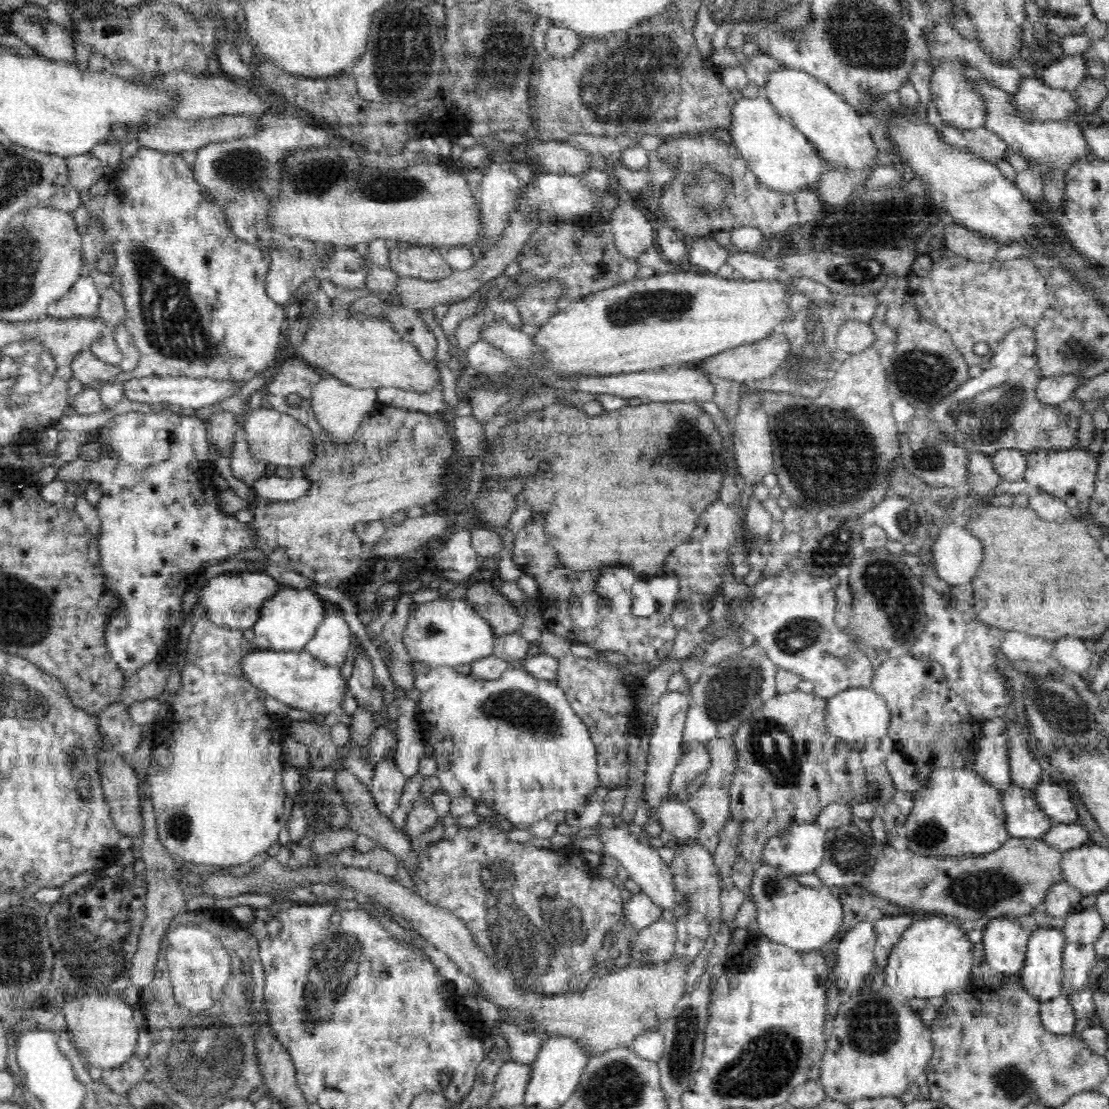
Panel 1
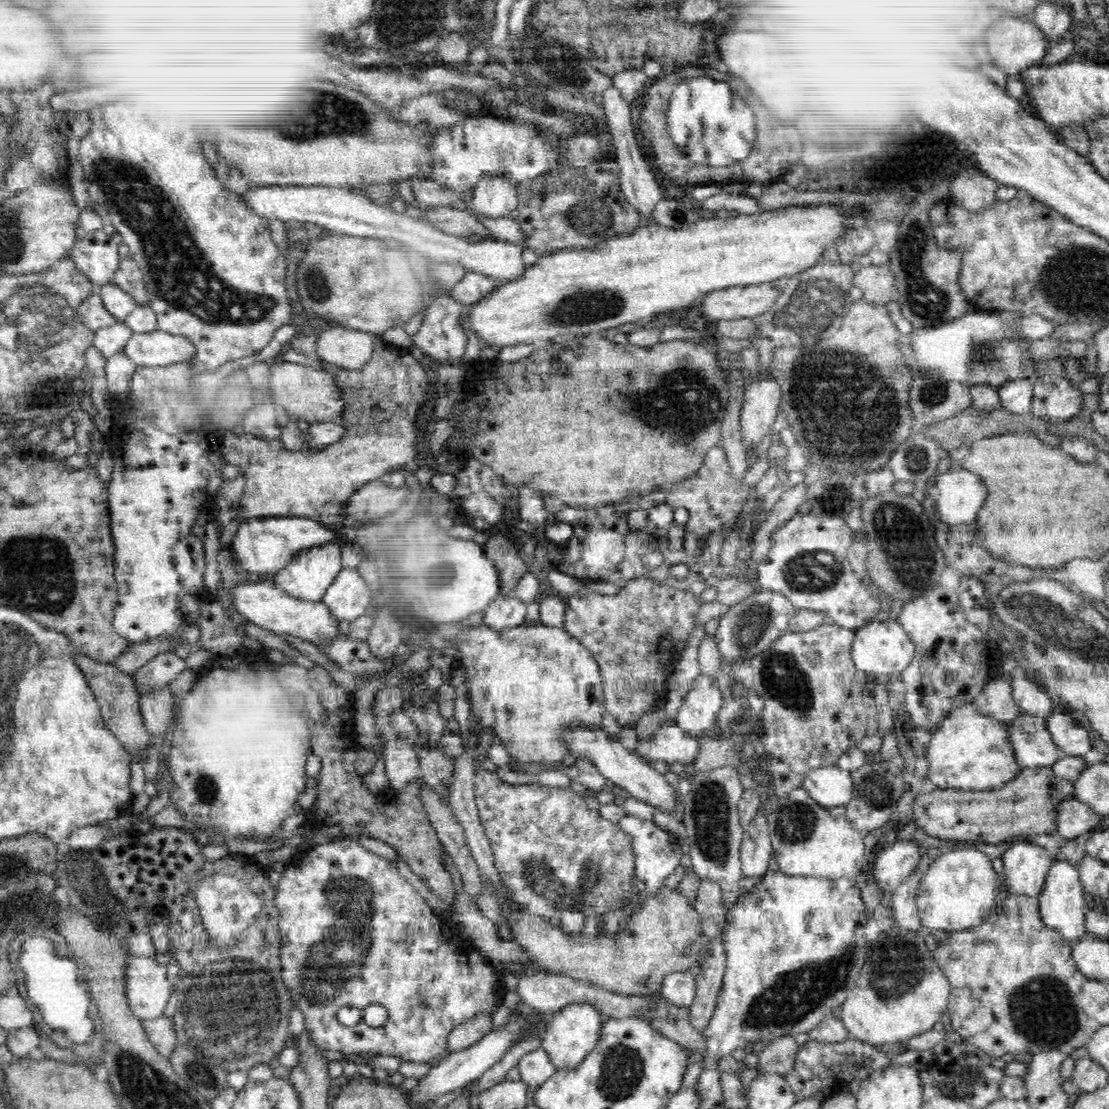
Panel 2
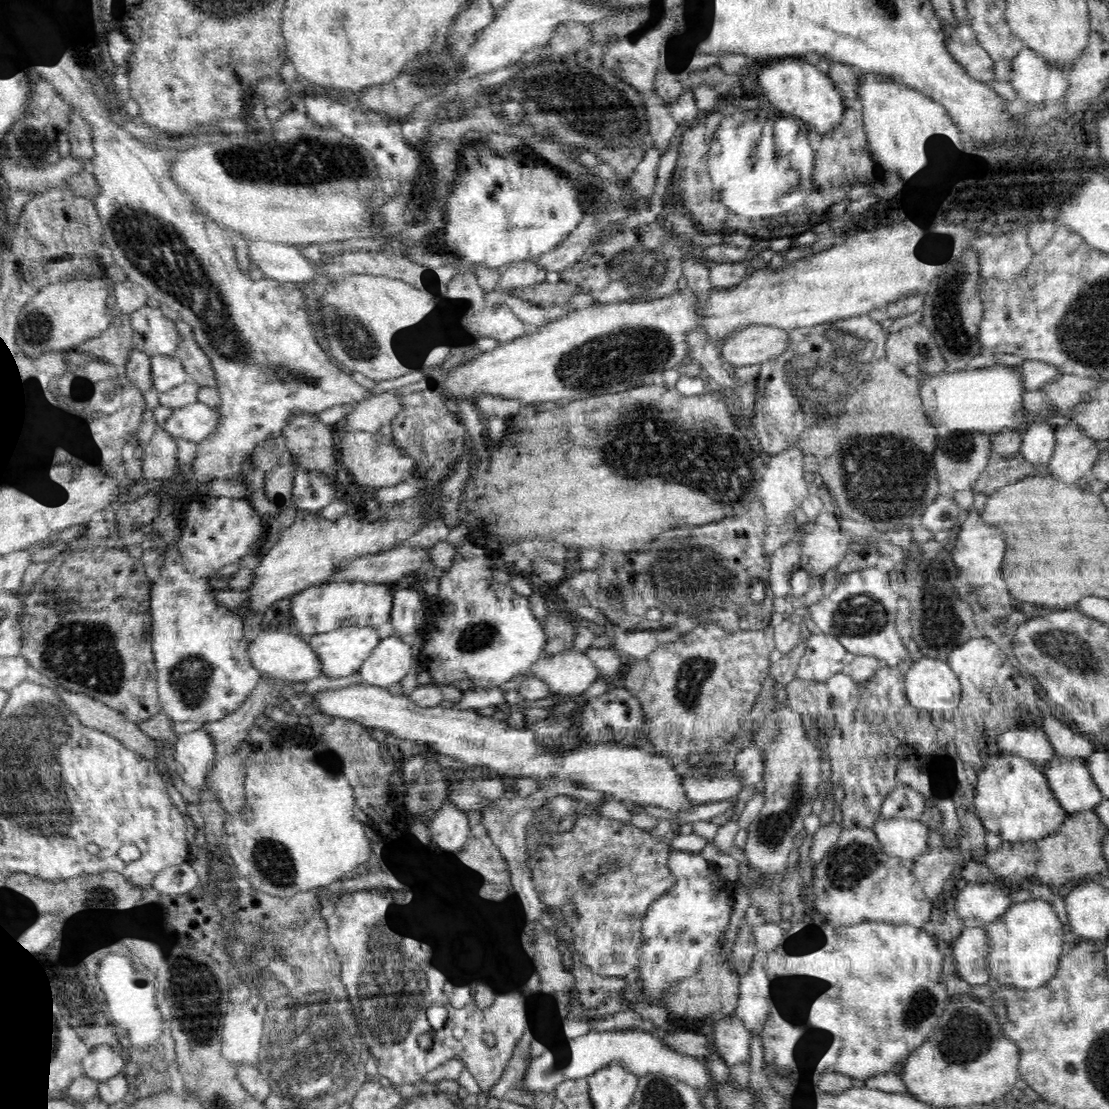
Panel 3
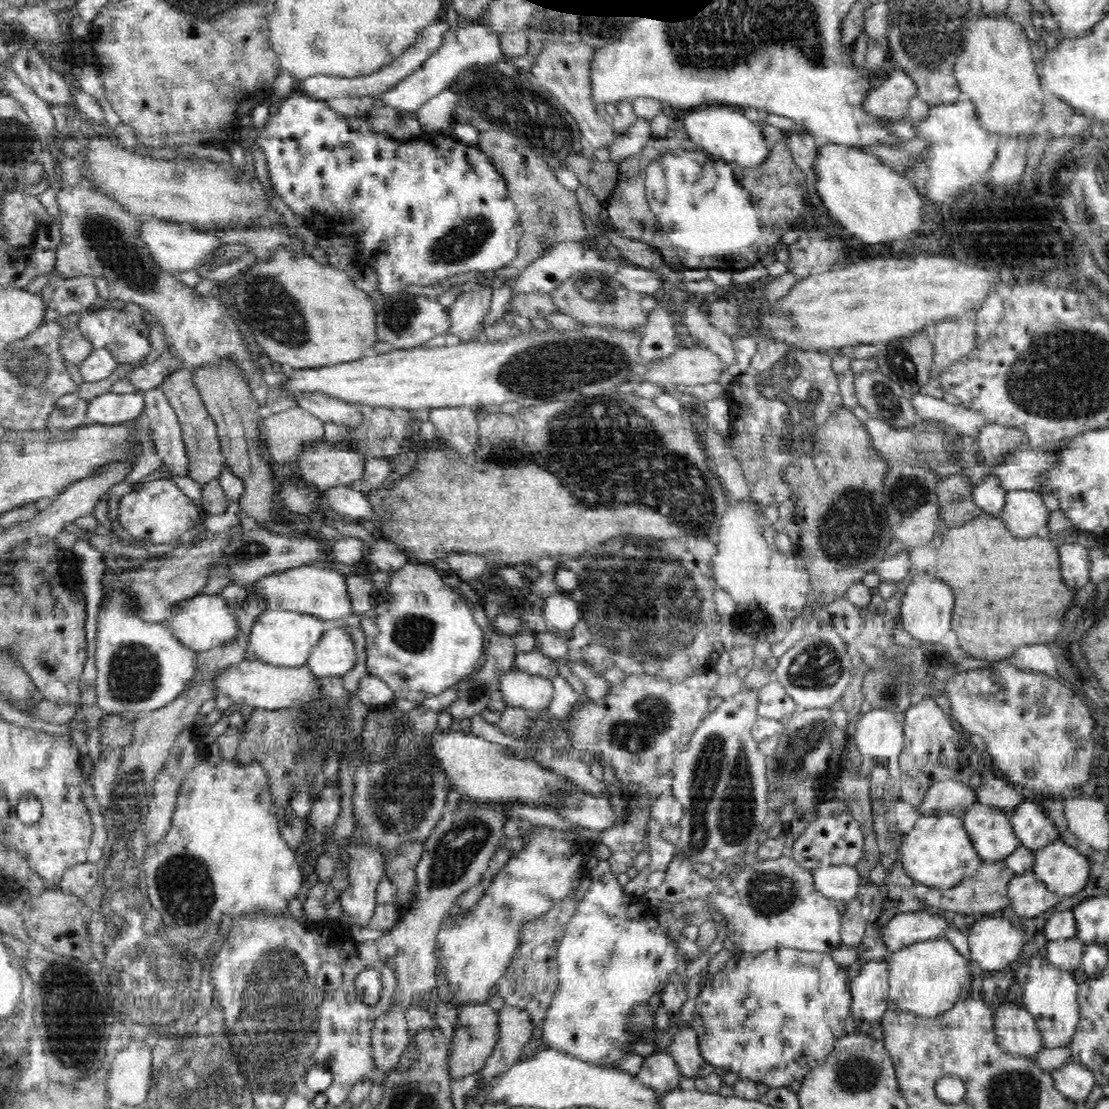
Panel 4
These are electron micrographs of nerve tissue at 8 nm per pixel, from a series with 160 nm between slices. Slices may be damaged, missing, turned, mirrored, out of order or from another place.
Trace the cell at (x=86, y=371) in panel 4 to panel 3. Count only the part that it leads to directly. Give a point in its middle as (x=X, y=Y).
(x=167, y=372)

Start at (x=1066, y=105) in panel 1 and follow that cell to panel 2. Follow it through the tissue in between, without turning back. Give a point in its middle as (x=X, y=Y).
(x=1013, y=43)

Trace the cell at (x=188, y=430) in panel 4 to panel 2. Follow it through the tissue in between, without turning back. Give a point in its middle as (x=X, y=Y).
(x=128, y=277)

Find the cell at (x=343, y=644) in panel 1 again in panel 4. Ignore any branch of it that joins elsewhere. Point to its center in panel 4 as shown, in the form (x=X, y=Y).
(x=334, y=656)

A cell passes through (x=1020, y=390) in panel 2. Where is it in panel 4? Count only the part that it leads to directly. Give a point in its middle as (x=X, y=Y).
(x=989, y=496)

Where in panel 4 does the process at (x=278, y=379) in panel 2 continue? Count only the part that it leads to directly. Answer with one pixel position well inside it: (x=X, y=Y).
(x=324, y=466)

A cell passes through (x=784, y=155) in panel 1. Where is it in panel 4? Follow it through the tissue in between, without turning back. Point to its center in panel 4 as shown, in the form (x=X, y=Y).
(x=728, y=134)

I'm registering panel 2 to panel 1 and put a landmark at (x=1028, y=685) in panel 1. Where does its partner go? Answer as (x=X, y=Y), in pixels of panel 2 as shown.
(x=1046, y=611)

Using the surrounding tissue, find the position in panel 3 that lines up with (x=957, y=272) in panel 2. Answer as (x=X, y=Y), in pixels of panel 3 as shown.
(x=993, y=310)

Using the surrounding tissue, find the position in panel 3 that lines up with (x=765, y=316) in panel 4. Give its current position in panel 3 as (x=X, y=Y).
(x=808, y=290)

